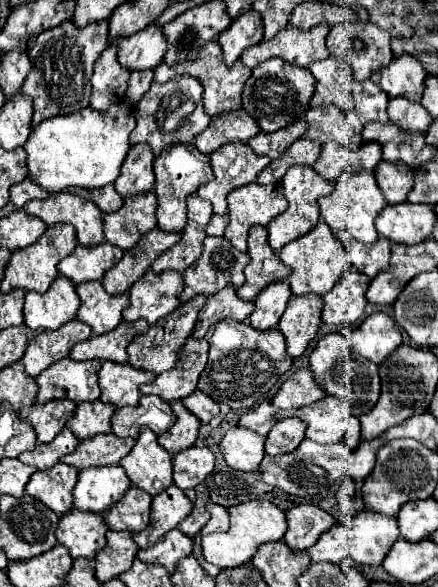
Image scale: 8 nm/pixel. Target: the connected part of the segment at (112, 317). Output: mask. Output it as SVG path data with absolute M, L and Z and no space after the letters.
M84 282L76 286L80 308L76 318L90 324L94 334L110 332L122 322L122 310L128 306L128 294L112 296L100 282Z

